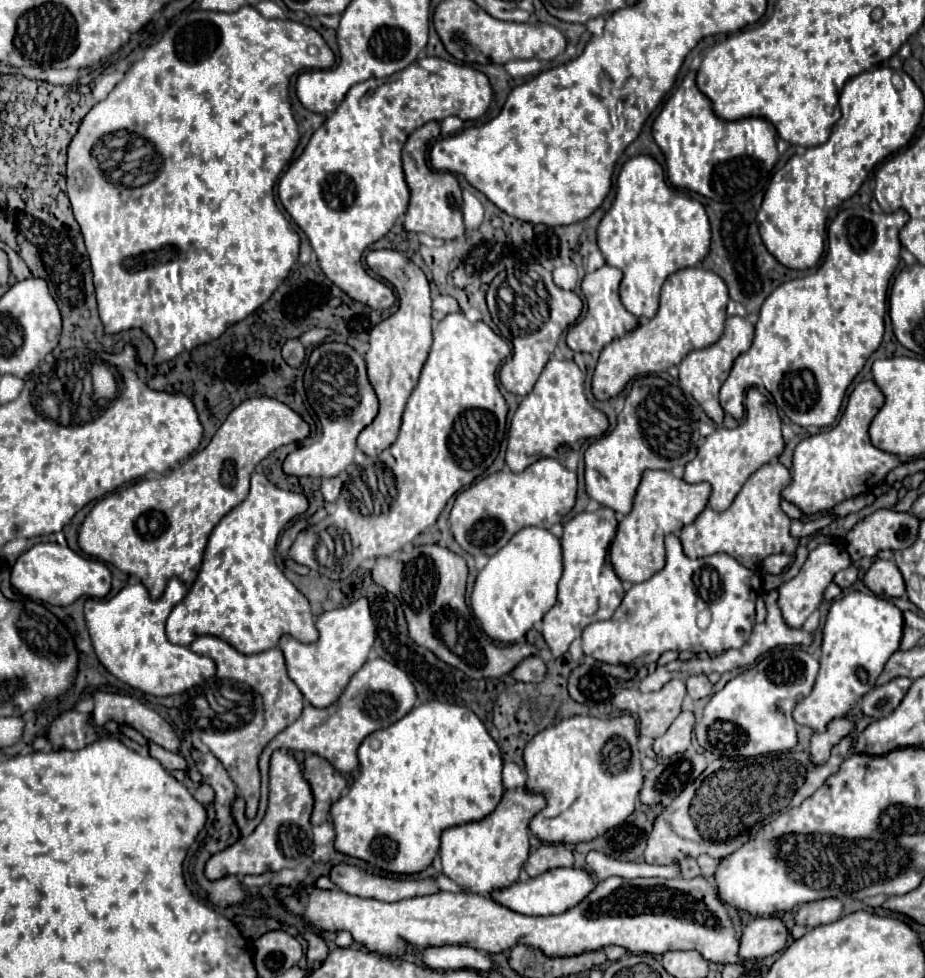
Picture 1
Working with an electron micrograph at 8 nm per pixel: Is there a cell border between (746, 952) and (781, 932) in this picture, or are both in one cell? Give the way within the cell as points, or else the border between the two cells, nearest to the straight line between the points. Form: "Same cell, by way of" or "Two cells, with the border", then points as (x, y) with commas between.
Same cell, by way of (766, 947)

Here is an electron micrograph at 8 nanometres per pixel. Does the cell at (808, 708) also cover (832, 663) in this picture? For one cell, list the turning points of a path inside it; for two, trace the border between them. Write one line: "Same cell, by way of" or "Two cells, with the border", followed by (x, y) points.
Same cell, by way of (819, 706)

